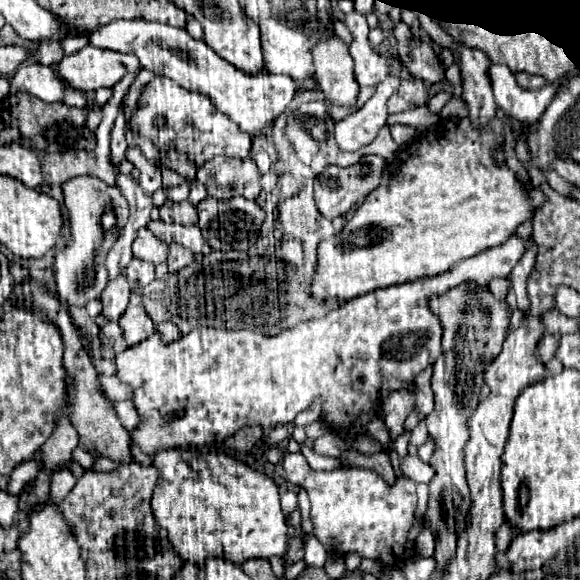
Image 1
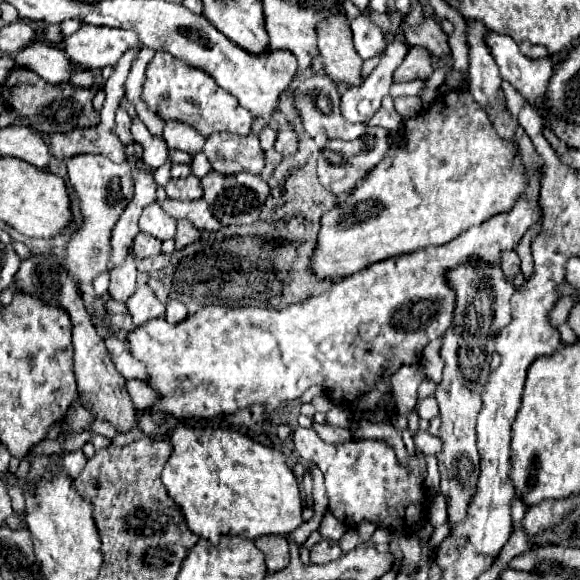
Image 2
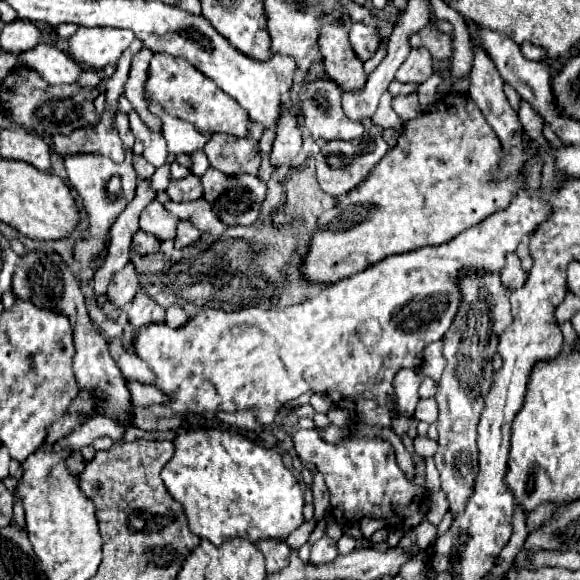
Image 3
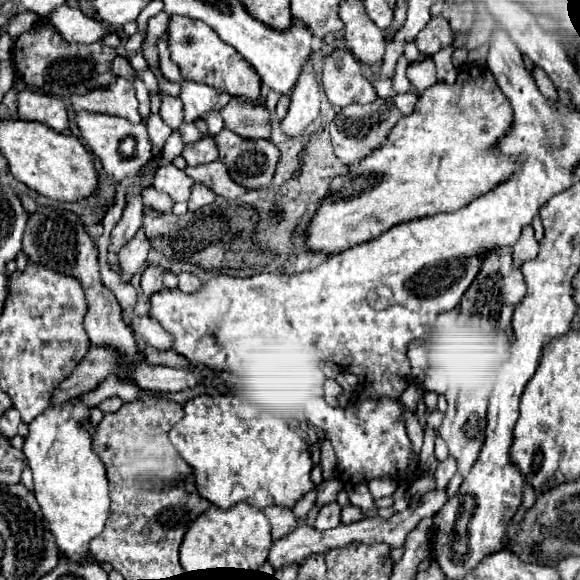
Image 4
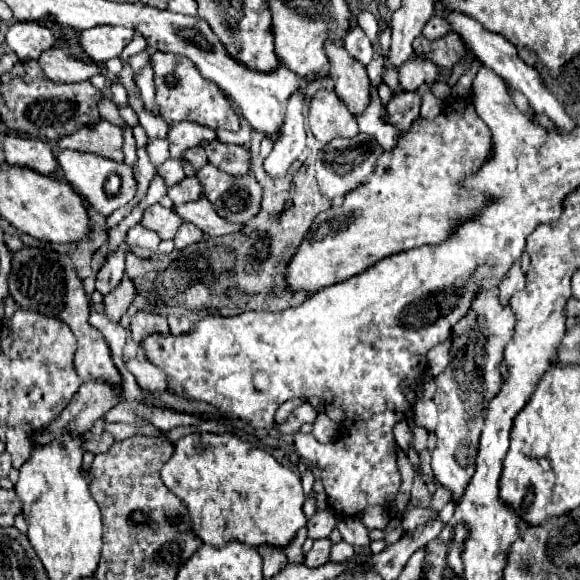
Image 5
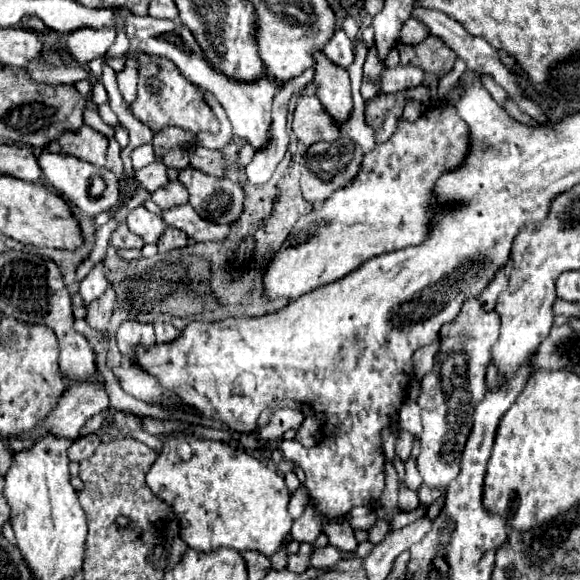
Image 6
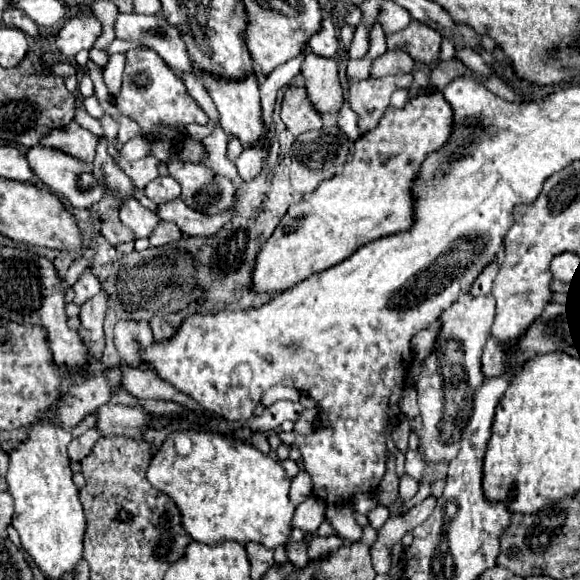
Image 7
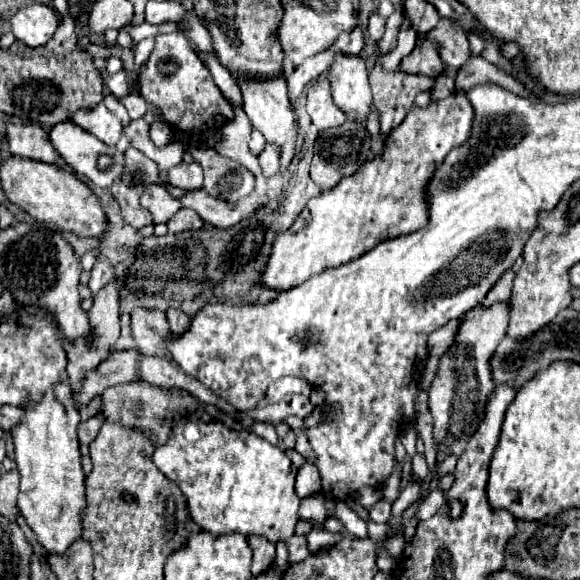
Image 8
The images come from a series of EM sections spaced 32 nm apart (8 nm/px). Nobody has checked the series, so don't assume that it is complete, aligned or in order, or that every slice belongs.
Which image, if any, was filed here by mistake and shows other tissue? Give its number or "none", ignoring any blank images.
none

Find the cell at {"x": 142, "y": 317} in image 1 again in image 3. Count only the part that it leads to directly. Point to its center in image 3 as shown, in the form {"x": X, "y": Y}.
{"x": 142, "y": 311}

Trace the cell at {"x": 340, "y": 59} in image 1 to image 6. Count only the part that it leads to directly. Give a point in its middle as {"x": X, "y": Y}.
{"x": 333, "y": 84}

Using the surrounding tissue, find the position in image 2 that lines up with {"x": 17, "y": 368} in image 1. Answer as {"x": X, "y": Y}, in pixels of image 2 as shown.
{"x": 26, "y": 347}

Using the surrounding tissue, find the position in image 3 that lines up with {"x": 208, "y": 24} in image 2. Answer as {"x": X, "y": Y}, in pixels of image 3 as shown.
{"x": 208, "y": 24}

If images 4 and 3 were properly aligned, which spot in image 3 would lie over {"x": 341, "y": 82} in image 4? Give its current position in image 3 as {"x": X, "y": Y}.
{"x": 325, "y": 117}

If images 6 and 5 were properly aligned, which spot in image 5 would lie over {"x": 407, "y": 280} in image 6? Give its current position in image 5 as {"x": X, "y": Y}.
{"x": 423, "y": 278}

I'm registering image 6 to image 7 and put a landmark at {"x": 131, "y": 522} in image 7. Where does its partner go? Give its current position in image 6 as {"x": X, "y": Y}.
{"x": 129, "y": 527}

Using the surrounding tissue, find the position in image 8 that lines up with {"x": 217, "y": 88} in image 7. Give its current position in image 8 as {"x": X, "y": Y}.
{"x": 244, "y": 78}

